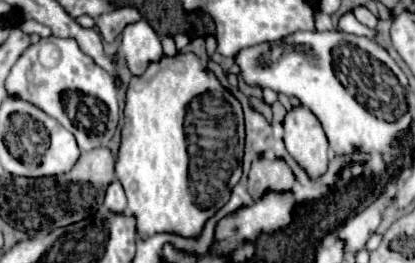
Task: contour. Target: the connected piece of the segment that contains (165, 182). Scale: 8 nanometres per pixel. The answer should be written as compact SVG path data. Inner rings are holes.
M193 52L179 56L163 56L151 62L141 76L135 76L125 94L125 122L121 128L121 144L115 160L117 180L127 194L127 210L137 218L137 234L149 238L157 232L177 232L187 238L195 238L205 220L213 214L213 208L199 208L189 192L189 152L185 144L183 120L185 108L193 96L201 92L213 92L229 98L229 90L221 86L217 76L201 66ZM181 60L181 66L173 66Z

